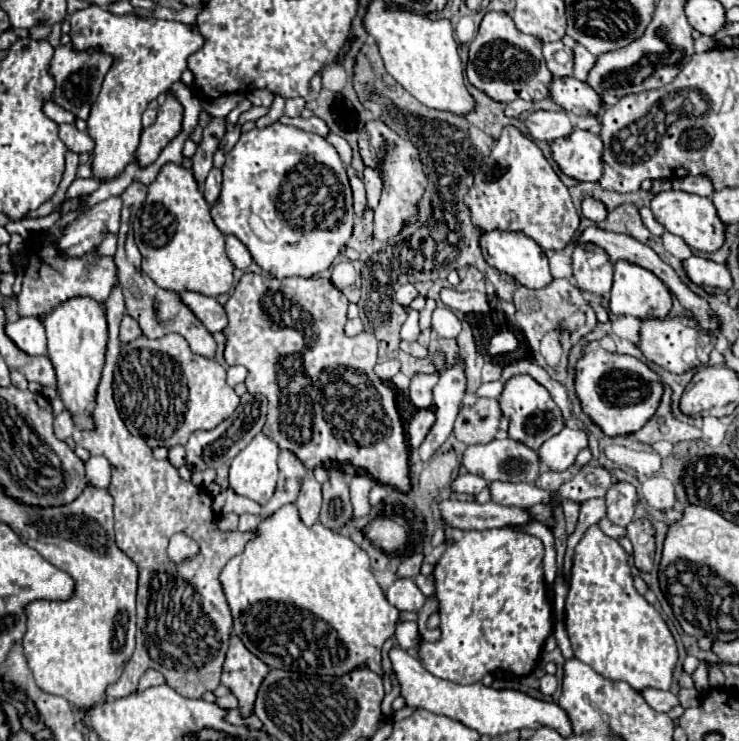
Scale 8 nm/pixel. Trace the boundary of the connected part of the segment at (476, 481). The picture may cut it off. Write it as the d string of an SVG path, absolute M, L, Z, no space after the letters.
M464 473L464 475L458 475L458 479L454 479L452 491L456 491L456 493L468 493L468 495L478 495L486 485L488 483L484 479L480 479L478 475Z

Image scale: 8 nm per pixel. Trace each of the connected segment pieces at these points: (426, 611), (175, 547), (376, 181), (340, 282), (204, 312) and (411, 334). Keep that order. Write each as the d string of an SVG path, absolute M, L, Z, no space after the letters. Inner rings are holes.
M428 597L426 599L426 603L424 603L424 607L418 611L418 627L420 627L420 631L424 631L426 629L426 621L428 621L428 617L432 615L432 613L436 613L438 611L438 601L436 601L436 597Z
M178 533L171 537L168 546L168 557L174 563L184 563L192 557L196 557L200 551L198 543L194 539L186 536L184 533Z
M366 167L364 169L364 185L366 185L366 209L374 209L378 205L378 199L380 199L380 189L382 189L382 183L380 183L380 175L376 175L376 169L370 169Z
M340 261L332 267L332 283L338 289L344 289L348 285L352 285L356 281L356 271L354 265L350 261Z
M182 291L182 301L186 303L186 307L202 321L202 325L210 331L222 331L226 327L226 315L222 305L208 295L202 293L194 293L194 291Z
M408 309L408 319L406 323L402 325L402 331L400 331L400 337L406 339L406 341L416 341L418 335L420 335L420 329L418 329L418 311L414 309Z

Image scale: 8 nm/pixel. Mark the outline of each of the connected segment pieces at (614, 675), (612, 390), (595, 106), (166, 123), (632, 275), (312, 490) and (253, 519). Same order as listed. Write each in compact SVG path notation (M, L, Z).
M590 525L574 549L574 567L570 577L570 591L566 597L566 631L574 649L574 657L590 665L596 673L612 681L626 681L632 689L660 689L668 691L672 685L672 673L678 661L676 641L660 617L660 613L636 591L628 565L628 555L622 545L600 531L598 525Z
M598 341L588 343L584 357L576 363L576 395L582 401L582 409L610 437L640 431L656 413L662 393L664 383L656 371L636 357L608 353Z
M554 77L550 97L568 113L574 115L596 115L600 111L600 95L576 77Z
M166 95L166 101L158 109L156 121L142 131L140 147L136 151L136 163L144 169L156 161L160 151L180 133L182 127L182 105Z
M618 261L614 265L614 285L610 297L610 311L614 315L632 315L638 319L666 319L672 309L672 295L668 287L648 269Z
M308 475L302 483L300 495L296 499L296 507L300 511L300 519L304 521L304 525L312 527L318 521L320 515L320 505L322 505L322 493L320 493L320 483Z
M243 514L239 517L238 530L240 532L252 531L265 519L265 516Z

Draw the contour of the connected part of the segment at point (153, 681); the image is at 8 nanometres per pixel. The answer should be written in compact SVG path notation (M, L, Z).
M148 669L142 679L140 679L140 685L138 685L138 691L146 691L148 687L154 687L154 685L162 685L164 683L164 675L154 671L154 669Z

